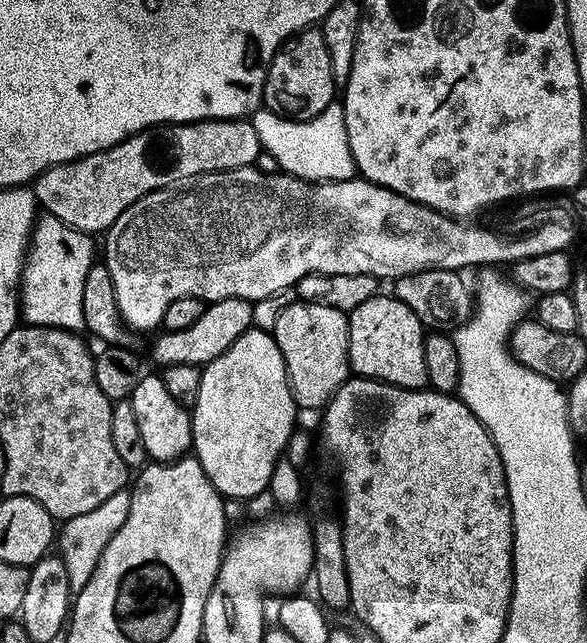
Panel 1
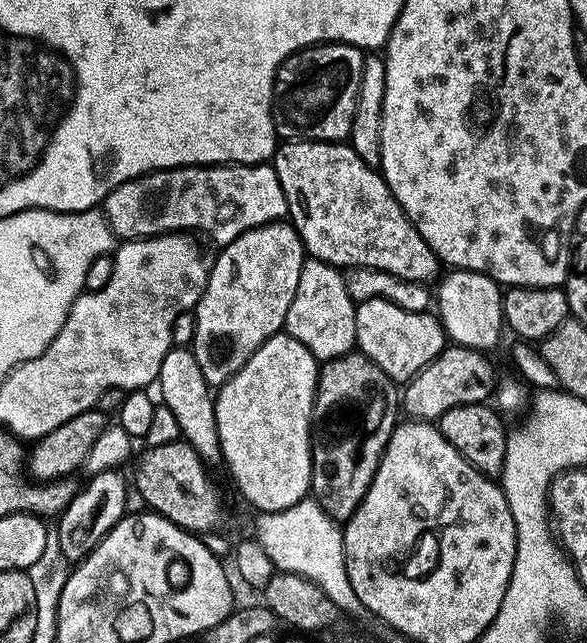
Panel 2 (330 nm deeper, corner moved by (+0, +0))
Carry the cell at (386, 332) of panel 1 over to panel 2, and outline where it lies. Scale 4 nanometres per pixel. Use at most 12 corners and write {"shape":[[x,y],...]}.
{"shape":[[356,306],[356,348],[413,380],[446,347],[431,311]]}

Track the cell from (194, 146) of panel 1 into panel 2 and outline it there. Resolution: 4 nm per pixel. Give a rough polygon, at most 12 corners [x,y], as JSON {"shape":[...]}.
{"shape":[[271,163],[148,172],[104,199],[121,241],[223,246],[283,221]]}

